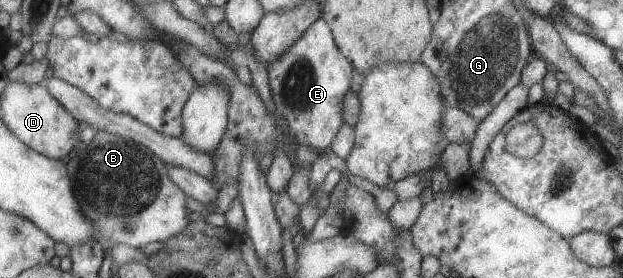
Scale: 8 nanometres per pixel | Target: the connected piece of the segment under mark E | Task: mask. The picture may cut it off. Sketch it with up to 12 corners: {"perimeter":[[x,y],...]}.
{"perimeter":[[320,17],[268,64],[297,144],[330,148],[353,68]]}

